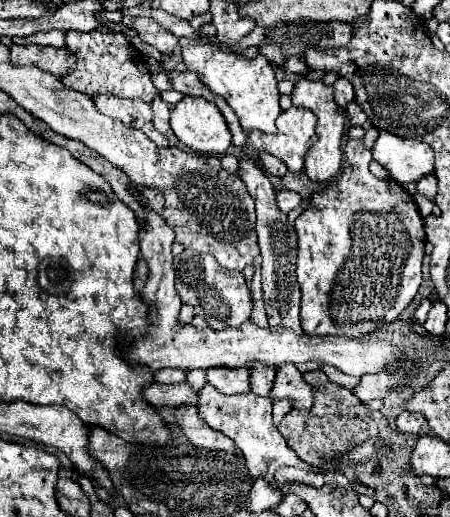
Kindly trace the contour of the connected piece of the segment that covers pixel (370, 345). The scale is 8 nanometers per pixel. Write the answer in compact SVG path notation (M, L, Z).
M129 182L129 188L145 212L145 220L139 228L139 246L141 246L143 258L149 264L149 278L141 292L141 298L147 304L151 304L149 332L143 338L133 340L133 350L125 352L125 358L131 364L147 364L151 366L153 372L157 372L169 366L183 368L183 370L193 370L193 368L209 370L219 366L243 368L253 362L261 362L267 366L281 366L285 362L299 364L299 362L315 360L321 364L331 364L345 374L361 378L367 372L369 374L381 372L391 362L403 356L395 346L391 346L391 342L385 342L379 338L351 340L341 336L295 336L293 330L289 328L259 328L253 322L245 322L239 328L225 328L221 332L213 328L197 330L191 324L179 324L179 308L183 302L175 290L175 272L173 272L173 254L171 254L175 232L173 228L169 228L169 224L165 224L165 220L157 212L153 212L145 204L145 198L141 196L141 190L135 182Z

